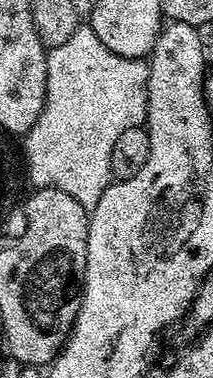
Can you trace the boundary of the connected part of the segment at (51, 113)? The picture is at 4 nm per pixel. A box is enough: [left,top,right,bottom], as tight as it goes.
[24,25,150,213]

